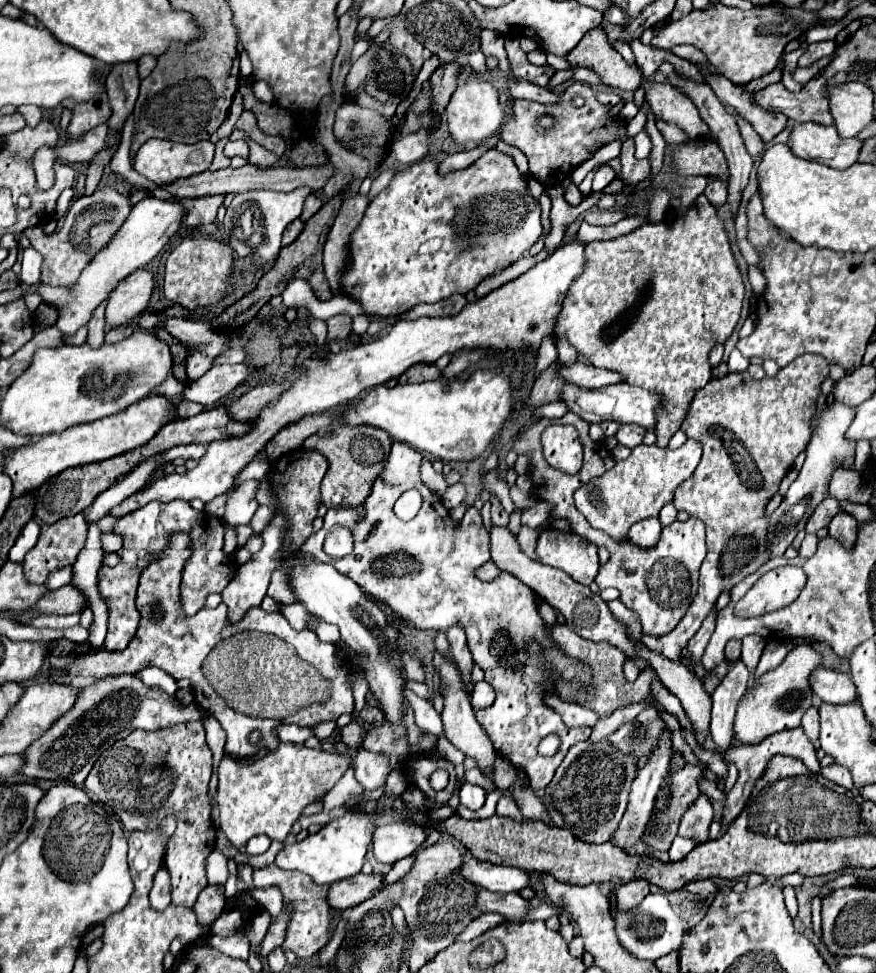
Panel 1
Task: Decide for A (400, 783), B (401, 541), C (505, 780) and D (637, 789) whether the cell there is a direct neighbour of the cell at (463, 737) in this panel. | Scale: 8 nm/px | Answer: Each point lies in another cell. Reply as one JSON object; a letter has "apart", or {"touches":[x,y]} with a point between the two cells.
{"A":"apart","B":{"touches":[486,732]},"C":{"touches":[492,764]},"D":"apart"}

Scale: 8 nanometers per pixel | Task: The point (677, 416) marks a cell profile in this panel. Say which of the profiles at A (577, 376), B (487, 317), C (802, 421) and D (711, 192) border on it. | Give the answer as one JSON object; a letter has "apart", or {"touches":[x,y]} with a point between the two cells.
{"A":{"touches":[603,367]},"B":{"touches":[567,291]},"C":{"touches":[691,401]},"D":{"touches":[709,201]}}

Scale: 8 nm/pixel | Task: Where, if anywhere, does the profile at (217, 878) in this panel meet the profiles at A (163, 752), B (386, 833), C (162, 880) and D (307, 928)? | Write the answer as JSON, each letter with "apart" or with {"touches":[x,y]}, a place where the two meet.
{"A":{"touches":[206,867]},"B":"apart","C":"apart","D":"apart"}

